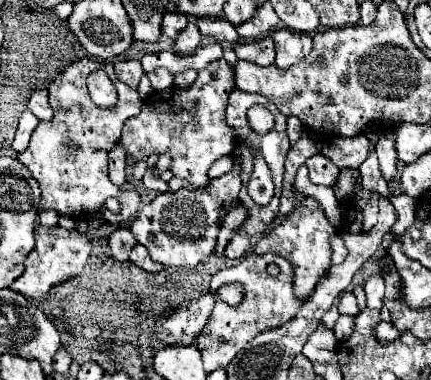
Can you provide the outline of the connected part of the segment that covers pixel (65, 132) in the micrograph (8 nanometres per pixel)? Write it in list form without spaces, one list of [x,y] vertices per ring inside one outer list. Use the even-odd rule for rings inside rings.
[[[84,57],[75,64],[69,64],[65,72],[61,72],[51,84],[49,84],[49,104],[53,108],[53,120],[39,122],[35,128],[29,148],[25,152],[17,154],[17,160],[29,168],[33,178],[39,182],[41,188],[41,202],[39,212],[43,210],[55,210],[59,216],[67,216],[73,220],[89,218],[89,214],[103,214],[103,218],[109,224],[123,224],[129,222],[137,210],[139,210],[141,198],[138,192],[123,190],[115,186],[109,180],[107,172],[107,158],[109,150],[117,146],[121,138],[123,122],[131,116],[141,112],[144,101],[137,90],[129,88],[118,81],[111,62],[98,62],[93,58]],[[103,64],[103,65],[99,65]],[[95,69],[105,70],[114,82],[119,92],[119,104],[115,108],[99,108],[93,104],[87,92],[87,76]],[[109,196],[119,198],[121,212],[113,214],[103,204]]]

